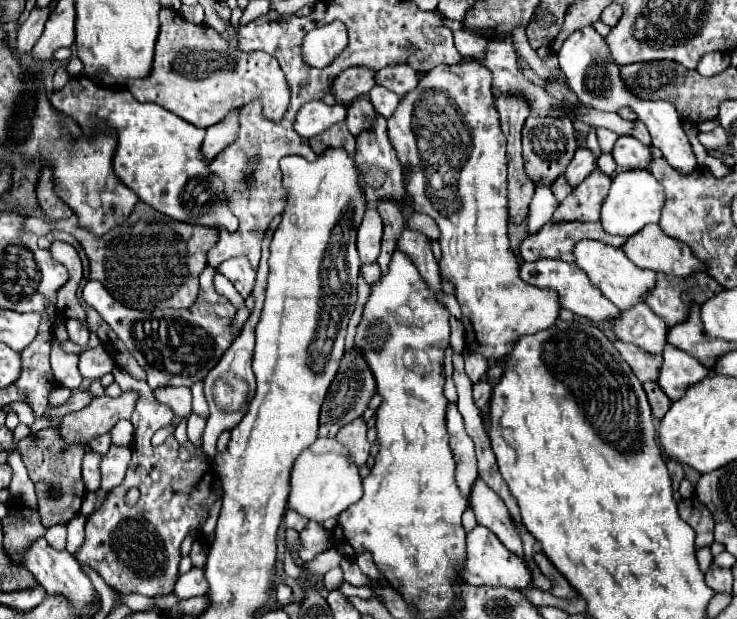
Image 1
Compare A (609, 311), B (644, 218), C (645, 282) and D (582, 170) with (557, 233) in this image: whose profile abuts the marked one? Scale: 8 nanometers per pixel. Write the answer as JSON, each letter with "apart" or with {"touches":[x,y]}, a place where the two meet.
{"A":{"touches":[550,258]},"B":{"touches":[609,232]},"C":{"touches":[592,240]},"D":"apart"}

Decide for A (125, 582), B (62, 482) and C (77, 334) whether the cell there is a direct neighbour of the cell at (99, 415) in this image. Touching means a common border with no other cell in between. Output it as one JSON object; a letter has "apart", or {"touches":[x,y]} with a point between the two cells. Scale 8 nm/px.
{"A":{"touches":[135,402]},"B":{"touches":[69,444]},"C":"apart"}

